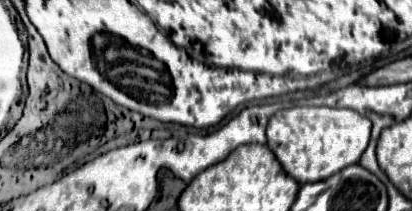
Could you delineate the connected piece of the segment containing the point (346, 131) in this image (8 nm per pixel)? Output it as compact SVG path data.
M314 96L314 106L292 107L271 116L267 124L267 146L289 176L299 184L307 184L325 180L335 172L357 164L369 144L369 134L371 124L365 116L351 108L317 106L317 96Z

